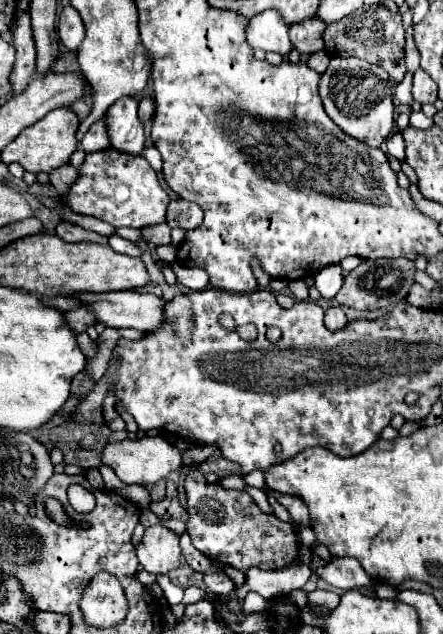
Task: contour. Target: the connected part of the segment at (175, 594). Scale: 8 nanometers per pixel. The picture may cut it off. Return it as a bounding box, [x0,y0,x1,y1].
[156,576,184,604]

